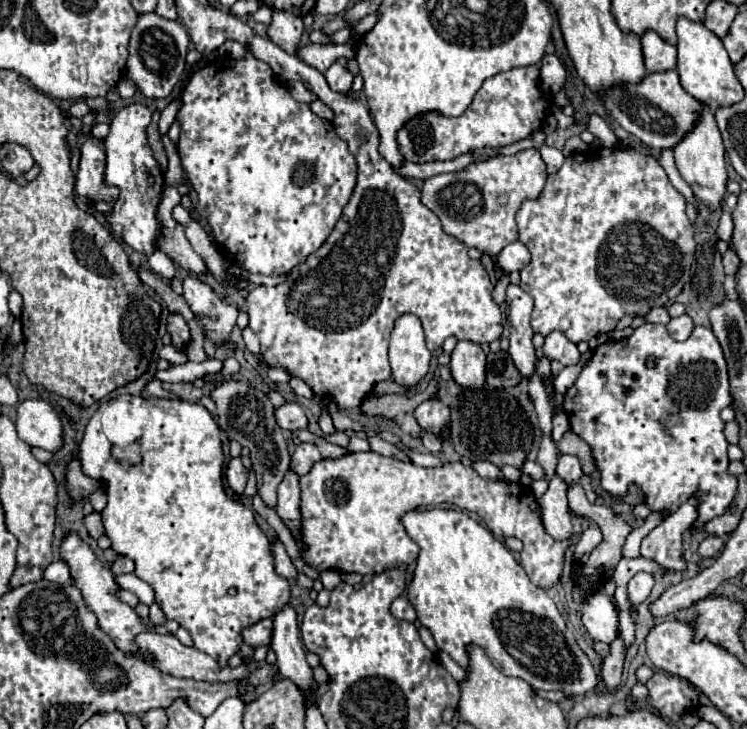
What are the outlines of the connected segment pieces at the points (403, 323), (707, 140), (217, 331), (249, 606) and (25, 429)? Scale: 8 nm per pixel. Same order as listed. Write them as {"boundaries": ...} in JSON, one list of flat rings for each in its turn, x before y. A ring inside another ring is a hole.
{"boundaries":[[[405,313,397,317,389,343,389,363,393,379,399,385,407,385,409,389,417,387,429,371,429,359,431,353,425,347,423,327,417,315]],[[703,105,701,111,701,121,695,125,695,129,673,149,675,153,675,165,681,173,681,177,689,183,689,187,693,189,695,197,709,209,709,211,717,211,723,205,723,197,727,193,727,169,725,169,725,147,723,147,723,139,721,133,717,129,715,123,715,115,713,111]],[[199,277,183,279,183,297,187,299,193,313,203,321,205,333,219,345,229,335,237,321,239,309,221,301,221,297]],[[119,395,100,404,97,413,91,417,79,445,79,459,83,473,101,479,105,485,109,501,101,517,113,549,119,555,133,559,135,575,153,587,155,603,165,617,185,627,191,633,193,647,211,655,219,667,225,667,229,657,239,653,239,645,243,643,241,631,245,627,273,617,289,603,289,583,275,573,271,541,257,527,253,511,243,503,229,499,223,489,221,471,225,457,221,451,219,427,203,405,183,399],[137,439,141,439,143,457,139,465,129,467,123,459,113,459,109,445,127,447]],[[25,399,17,405,17,435,31,447,55,453,63,443,63,427,55,409,43,399]]]}

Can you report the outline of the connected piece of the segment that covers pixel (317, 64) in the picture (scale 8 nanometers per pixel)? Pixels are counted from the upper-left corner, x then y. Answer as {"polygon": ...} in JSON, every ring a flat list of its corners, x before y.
{"polygon":[[313,43,307,47,299,47,299,57,323,73,337,59,353,59,355,47,351,43,345,43,345,45,337,45,337,43,317,45,317,43]]}

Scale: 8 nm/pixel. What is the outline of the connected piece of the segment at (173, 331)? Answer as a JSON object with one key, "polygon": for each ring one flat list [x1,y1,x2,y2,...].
{"polygon":[[181,313,167,315,167,333,171,335,171,347,177,351,185,351,185,347,191,343,191,331]]}

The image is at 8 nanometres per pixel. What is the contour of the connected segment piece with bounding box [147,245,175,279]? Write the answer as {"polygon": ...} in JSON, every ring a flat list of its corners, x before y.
{"polygon":[[157,245,157,251,153,251,153,255,147,255,147,261,149,261,149,267,153,273,157,273,165,279,171,279,175,275,175,267,173,267,171,259,159,249,159,245]]}

